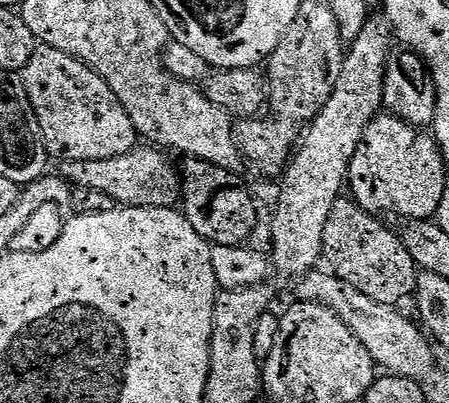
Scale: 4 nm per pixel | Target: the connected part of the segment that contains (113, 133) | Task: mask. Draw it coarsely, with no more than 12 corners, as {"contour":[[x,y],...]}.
{"contour":[[38,48],[20,77],[51,159],[112,160],[139,145],[112,88]]}

